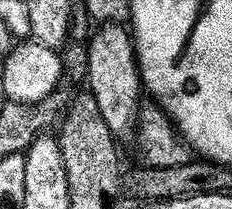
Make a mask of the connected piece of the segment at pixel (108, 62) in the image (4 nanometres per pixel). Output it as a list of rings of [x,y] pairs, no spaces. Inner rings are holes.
[[[107,23],[97,30],[98,36],[88,43],[88,91],[94,96],[96,105],[100,105],[100,117],[104,117],[111,135],[115,140],[123,141],[139,126],[140,108],[144,102],[142,71],[134,51],[134,36],[120,23]]]

